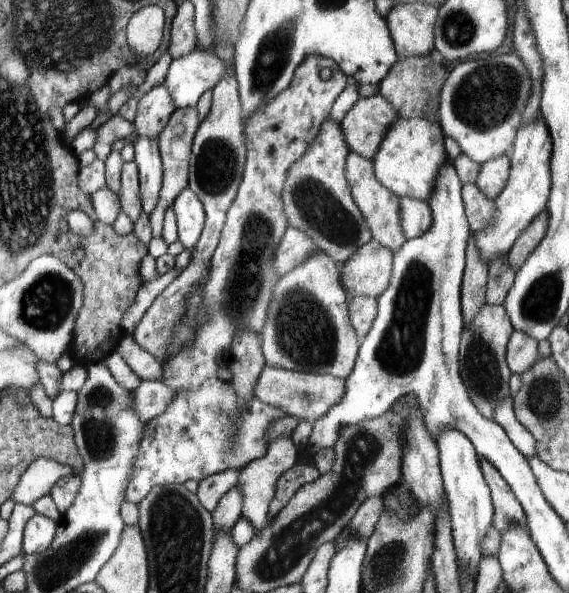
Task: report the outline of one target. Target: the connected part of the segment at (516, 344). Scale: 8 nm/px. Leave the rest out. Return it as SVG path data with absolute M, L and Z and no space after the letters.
M514 330L506 346L506 365L511 374L527 372L541 358L538 342L521 331Z

